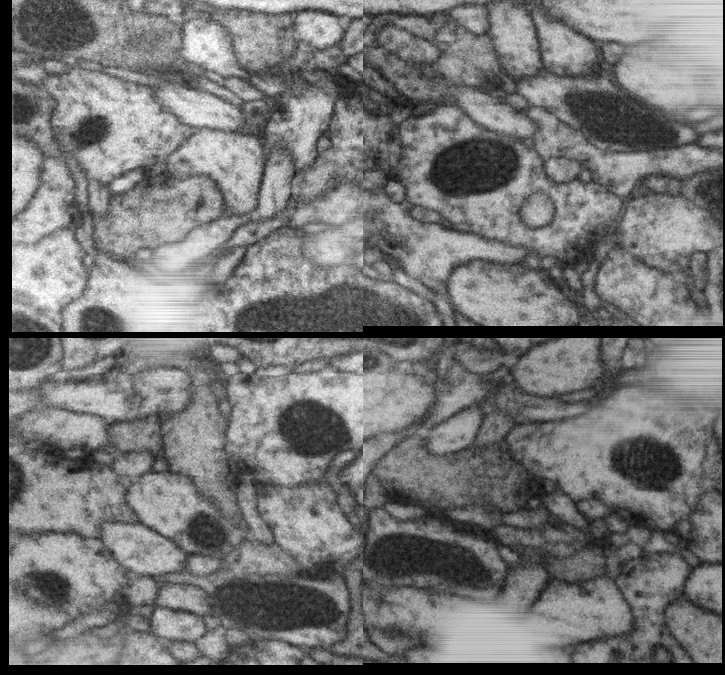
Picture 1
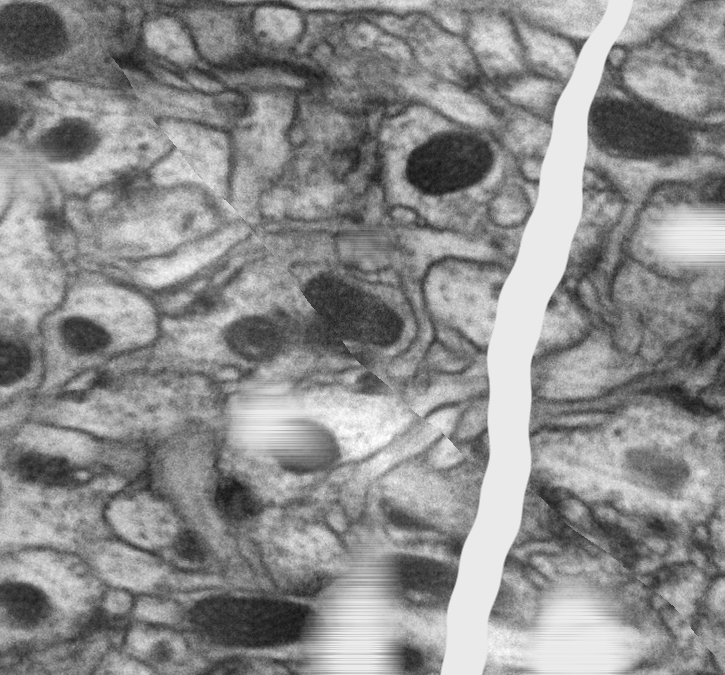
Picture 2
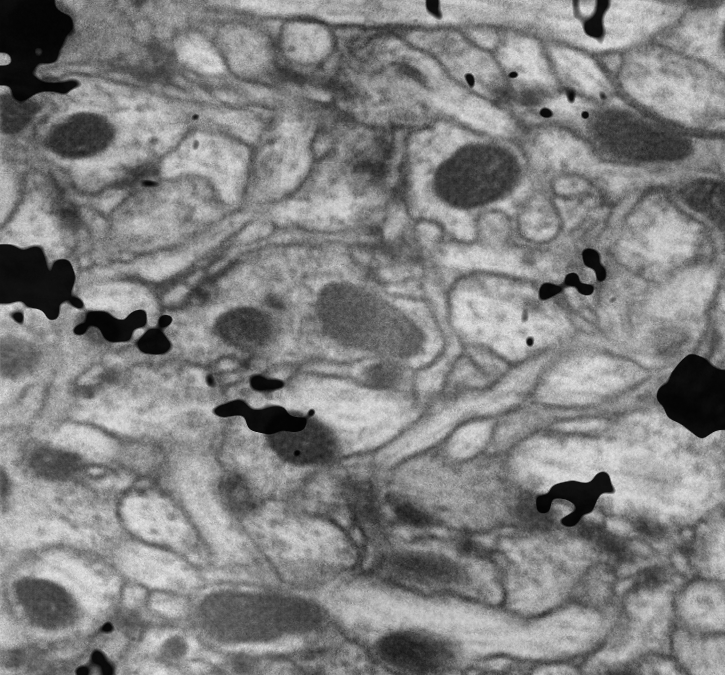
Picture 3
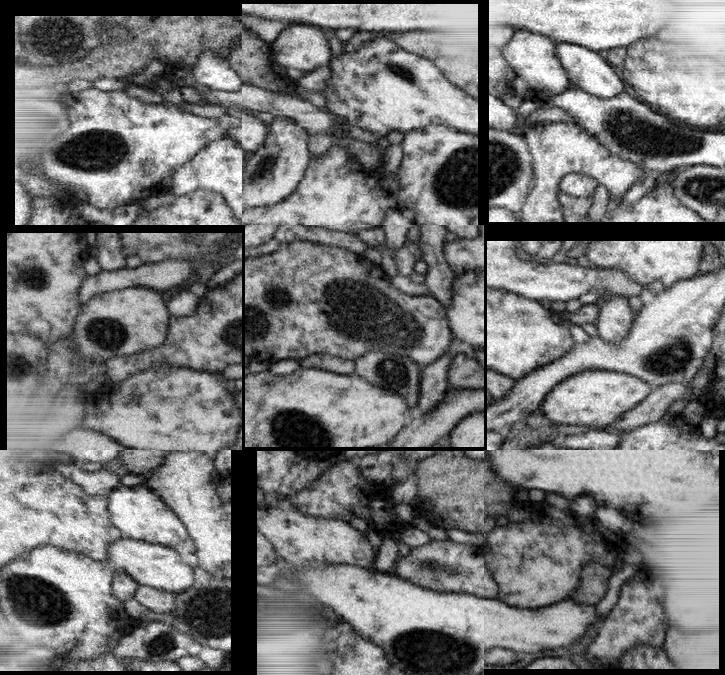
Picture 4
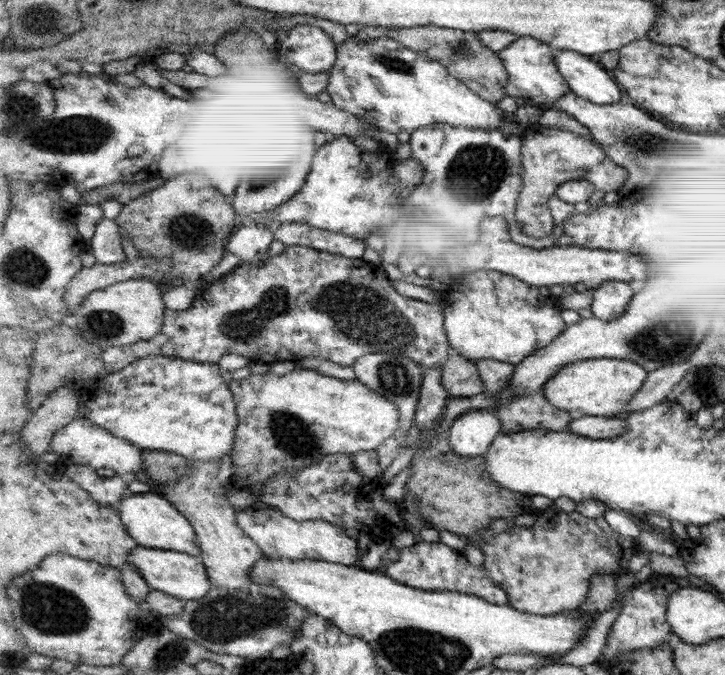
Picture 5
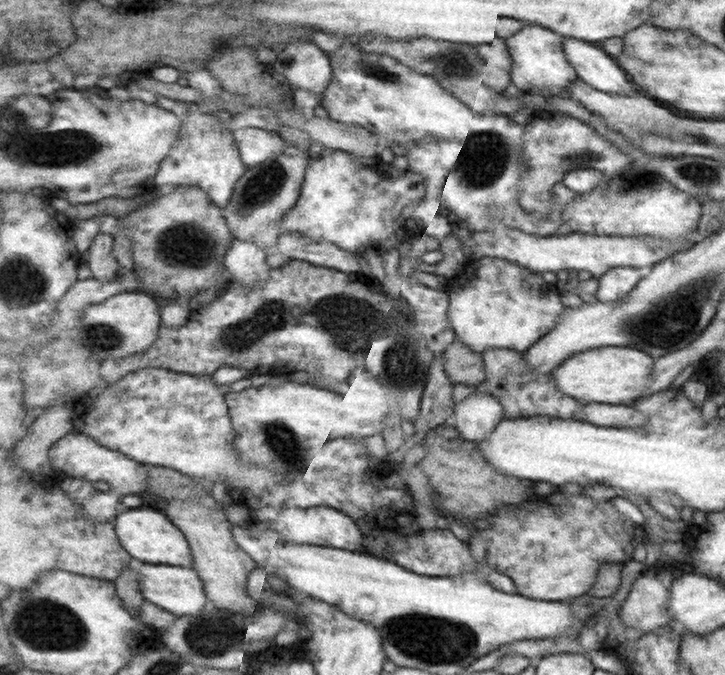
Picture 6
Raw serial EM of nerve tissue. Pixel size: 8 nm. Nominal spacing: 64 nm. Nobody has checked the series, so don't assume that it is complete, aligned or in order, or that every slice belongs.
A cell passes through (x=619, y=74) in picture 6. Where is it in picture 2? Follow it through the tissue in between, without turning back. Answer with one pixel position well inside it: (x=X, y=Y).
(x=551, y=55)

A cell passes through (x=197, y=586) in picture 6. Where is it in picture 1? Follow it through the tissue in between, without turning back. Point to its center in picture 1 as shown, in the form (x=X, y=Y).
(x=135, y=546)

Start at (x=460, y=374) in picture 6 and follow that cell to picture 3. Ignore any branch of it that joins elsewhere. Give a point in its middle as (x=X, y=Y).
(x=466, y=375)

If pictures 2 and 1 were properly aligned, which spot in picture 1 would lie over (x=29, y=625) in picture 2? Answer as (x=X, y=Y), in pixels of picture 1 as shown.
(x=58, y=612)

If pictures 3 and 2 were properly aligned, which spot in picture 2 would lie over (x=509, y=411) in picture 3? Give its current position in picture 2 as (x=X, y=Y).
(x=479, y=397)

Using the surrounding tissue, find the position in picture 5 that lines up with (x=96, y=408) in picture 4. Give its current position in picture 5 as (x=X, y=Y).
(x=90, y=400)

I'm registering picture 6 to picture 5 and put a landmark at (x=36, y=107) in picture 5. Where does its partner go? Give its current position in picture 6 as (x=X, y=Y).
(x=31, y=121)

